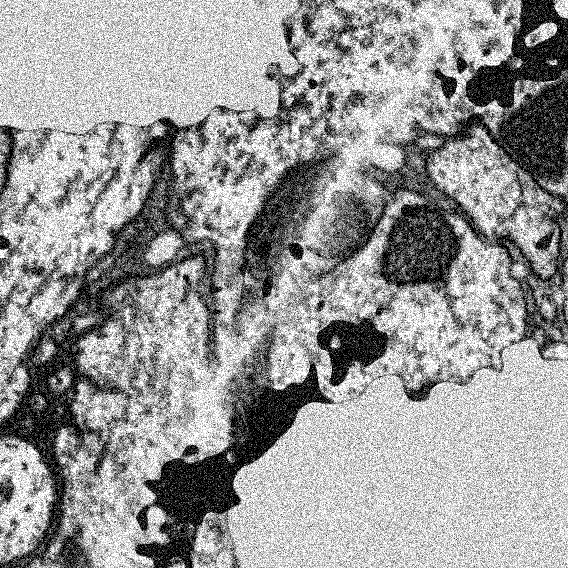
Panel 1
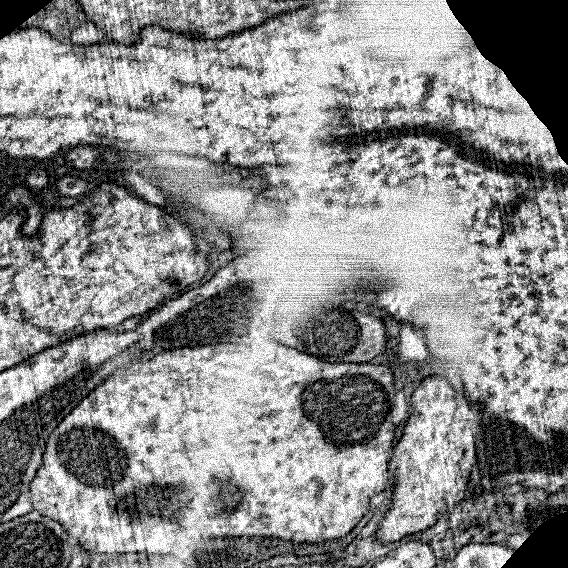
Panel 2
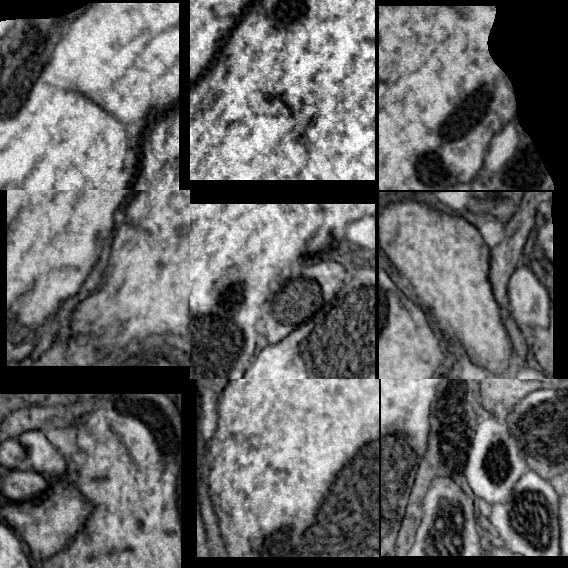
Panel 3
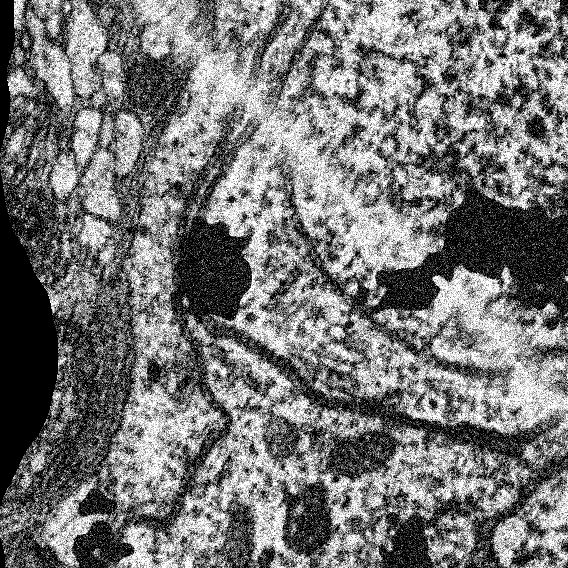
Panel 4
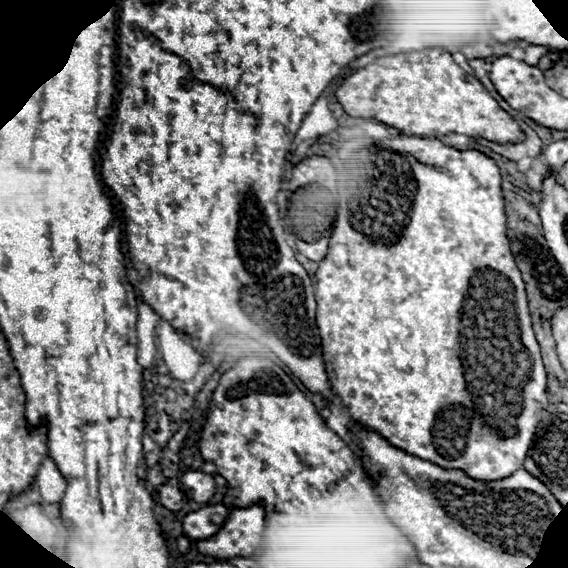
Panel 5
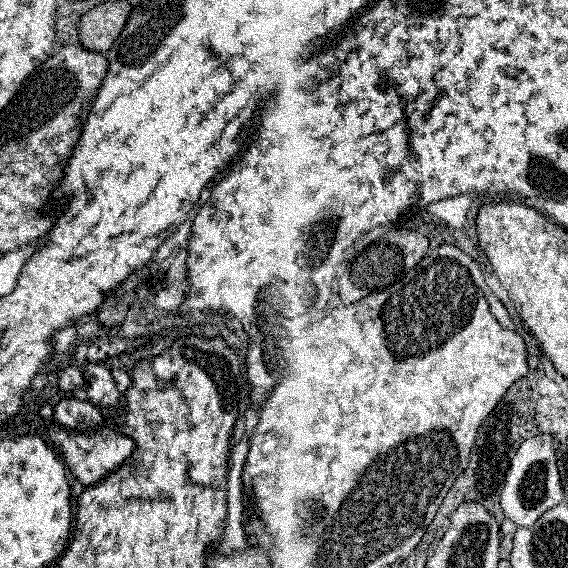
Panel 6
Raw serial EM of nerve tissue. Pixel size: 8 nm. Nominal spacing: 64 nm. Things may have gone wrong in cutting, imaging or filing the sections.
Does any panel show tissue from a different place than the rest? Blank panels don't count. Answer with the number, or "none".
4

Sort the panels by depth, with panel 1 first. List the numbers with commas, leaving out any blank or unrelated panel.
1, 2, 5, 6, 3

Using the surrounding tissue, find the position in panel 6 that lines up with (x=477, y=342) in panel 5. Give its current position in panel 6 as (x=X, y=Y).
(x=391, y=473)

